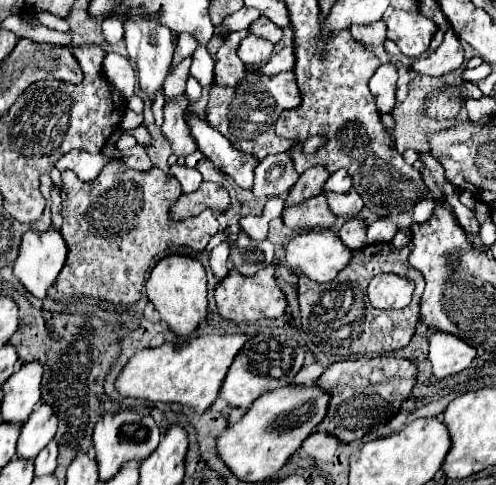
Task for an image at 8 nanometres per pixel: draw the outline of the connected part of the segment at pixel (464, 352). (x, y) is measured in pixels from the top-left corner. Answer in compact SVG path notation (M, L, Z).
M429 338L429 360L433 364L433 376L443 380L471 366L475 348L457 338Z

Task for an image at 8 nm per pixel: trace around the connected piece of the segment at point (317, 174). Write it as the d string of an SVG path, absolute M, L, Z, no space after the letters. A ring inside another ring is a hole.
M313 166L313 168L305 170L305 174L299 176L297 184L287 192L285 208L287 206L297 206L297 204L321 194L323 182L327 182L327 178L329 178L329 172L323 166Z

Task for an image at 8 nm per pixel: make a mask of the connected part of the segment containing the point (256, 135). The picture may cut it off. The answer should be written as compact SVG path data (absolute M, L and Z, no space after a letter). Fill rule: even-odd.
M249 72L233 90L213 84L211 98L207 106L207 120L215 130L219 130L237 150L253 154L253 158L263 160L271 154L289 150L291 142L275 134L273 122L283 110L297 108L301 104L301 94L293 82L293 72L279 72L275 76L259 76Z

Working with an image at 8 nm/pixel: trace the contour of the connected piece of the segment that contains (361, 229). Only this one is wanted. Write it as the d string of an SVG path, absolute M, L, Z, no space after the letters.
M357 218L347 220L339 230L339 238L349 250L357 250L357 248L365 246L367 244L365 242L365 224Z

